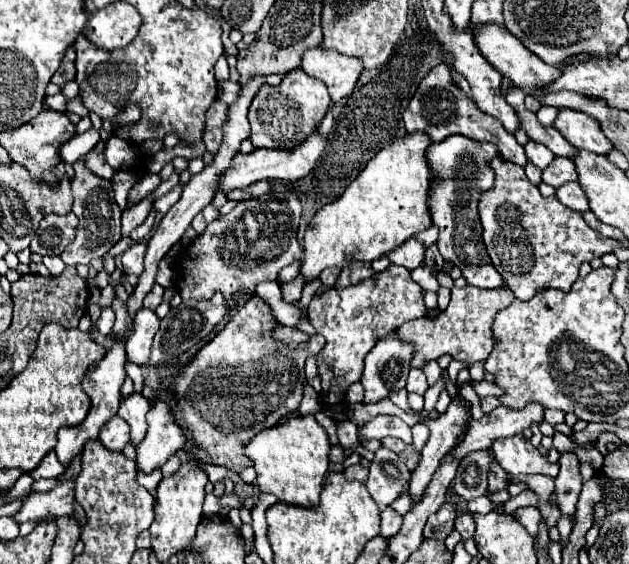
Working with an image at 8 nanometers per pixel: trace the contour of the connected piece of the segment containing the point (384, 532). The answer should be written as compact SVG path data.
M392 506L384 508L382 510L382 528L380 528L380 536L394 536L402 526L402 514L398 514Z

